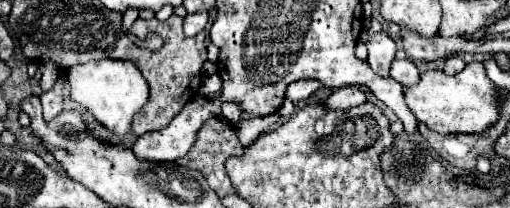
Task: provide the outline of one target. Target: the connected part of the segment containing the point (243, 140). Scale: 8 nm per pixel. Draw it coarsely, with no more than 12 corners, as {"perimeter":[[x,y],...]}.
{"perimeter":[[280,116],[240,120],[236,134],[242,146],[250,146],[262,132],[276,126]]}

